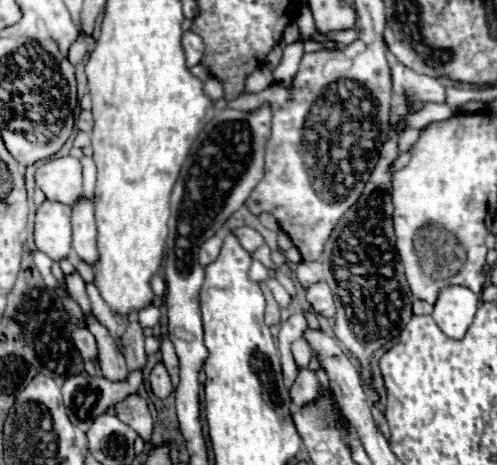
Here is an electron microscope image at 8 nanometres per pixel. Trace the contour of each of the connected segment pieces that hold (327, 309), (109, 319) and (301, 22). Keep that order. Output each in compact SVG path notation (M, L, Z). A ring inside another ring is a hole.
M324 281L314 283L308 291L306 291L306 299L310 303L310 307L324 317L334 317L336 307L334 307L334 295L330 291L330 287Z
M86 283L86 291L88 291L88 297L90 297L90 303L92 303L92 313L94 317L112 333L112 337L116 339L116 329L118 329L118 317L110 311L110 307L104 303L104 299L100 297L98 289L94 283Z
M302 3L302 7L300 7L300 15L298 15L296 23L298 23L300 33L302 33L302 37L304 37L304 39L306 39L306 37L310 37L310 35L316 31L316 23L314 23L312 11L310 11L310 7L308 7L306 3Z

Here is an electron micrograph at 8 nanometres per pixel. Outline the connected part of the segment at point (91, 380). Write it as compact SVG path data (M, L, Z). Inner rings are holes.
M136 369L132 373L128 373L128 377L124 381L108 381L104 377L90 377L90 375L72 375L64 381L62 385L62 397L64 397L64 405L66 405L66 415L70 417L70 421L80 429L80 431L88 431L90 423L102 415L108 407L112 407L114 403L118 403L120 399L124 399L130 393L136 393L138 387L142 385L142 377L144 377L144 369Z

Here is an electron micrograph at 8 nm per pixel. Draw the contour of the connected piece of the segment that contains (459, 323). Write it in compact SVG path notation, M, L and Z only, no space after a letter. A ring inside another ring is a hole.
M454 285L440 291L432 317L450 339L462 339L472 325L476 309L478 297L468 287Z

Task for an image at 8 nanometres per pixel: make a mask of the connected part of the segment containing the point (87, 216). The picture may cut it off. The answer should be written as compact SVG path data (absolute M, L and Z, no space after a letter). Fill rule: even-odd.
M80 197L72 205L72 247L76 255L90 265L98 259L94 203L88 197Z

